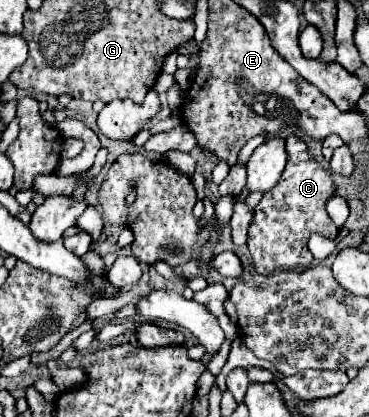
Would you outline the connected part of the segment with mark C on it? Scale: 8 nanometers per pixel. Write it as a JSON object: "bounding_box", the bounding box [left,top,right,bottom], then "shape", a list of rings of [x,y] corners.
{"bounding_box":[247,135,339,275],"shape":[[[291,135],[287,137],[287,167],[277,181],[277,185],[259,201],[255,207],[255,219],[249,227],[247,247],[255,261],[255,269],[261,275],[273,275],[277,271],[289,271],[297,267],[309,267],[313,261],[307,241],[313,233],[335,239],[339,229],[329,219],[325,205],[335,195],[337,185],[333,183],[329,171],[315,161],[307,145]]]}

